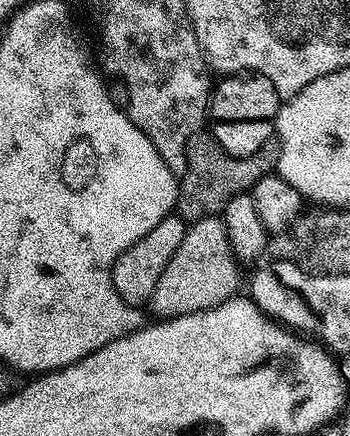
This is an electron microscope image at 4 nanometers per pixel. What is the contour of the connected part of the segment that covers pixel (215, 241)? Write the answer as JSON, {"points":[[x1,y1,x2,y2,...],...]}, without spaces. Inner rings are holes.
{"points":[[222,218,196,219,188,226,169,265,165,265,165,273,161,273,157,289,153,289,149,307,163,319,176,319,178,315,213,309,240,294,239,266,240,260,231,246]]}

